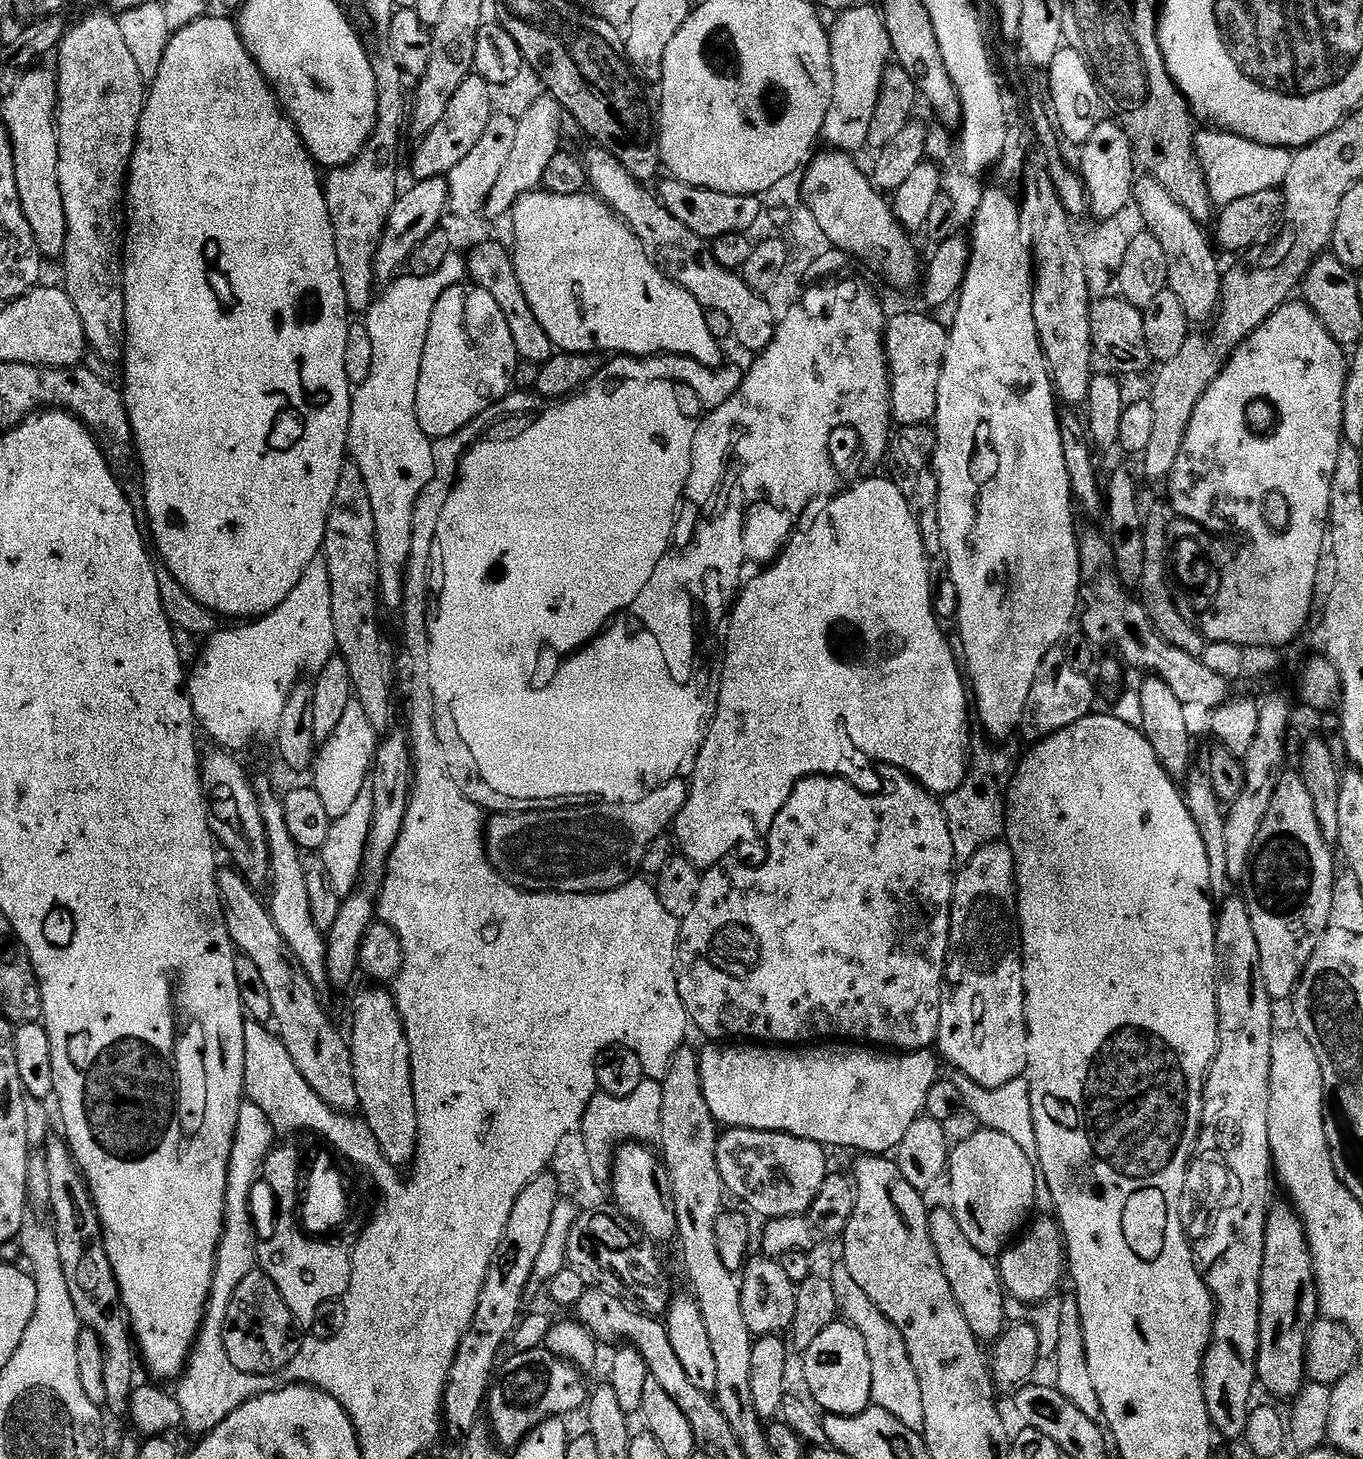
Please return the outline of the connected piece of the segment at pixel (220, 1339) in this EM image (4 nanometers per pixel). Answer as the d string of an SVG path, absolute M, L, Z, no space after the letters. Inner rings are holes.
M245 1019L244 1037L246 1038L244 1094L255 1106L248 1102L240 1106L236 1137L232 1143L230 1166L228 1167L228 1197L226 1198L228 1210L224 1213L224 1236L220 1240L220 1249L216 1251L216 1269L212 1275L212 1295L208 1297L208 1305L204 1308L204 1320L200 1323L200 1332L196 1335L196 1342L192 1346L192 1355L184 1365L183 1373L175 1385L177 1388L174 1389L175 1398L184 1415L183 1427L189 1428L196 1438L207 1436L219 1424L226 1422L226 1418L230 1418L230 1414L234 1414L234 1410L238 1410L238 1406L242 1406L256 1396L261 1396L270 1388L269 1377L246 1374L242 1370L238 1370L238 1366L234 1366L234 1362L230 1362L224 1345L224 1323L230 1298L234 1294L238 1282L242 1282L242 1278L246 1278L246 1274L253 1272L258 1264L258 1239L256 1240L255 1234L252 1233L252 1204L248 1199L251 1198L252 1191L256 1188L256 1180L258 1184L261 1179L264 1160L274 1144L272 1141L274 1131L269 1124L269 1119L280 1116L280 1120L284 1120L284 1128L298 1128L302 1133L310 1134L314 1128L320 1128L316 1134L318 1137L321 1132L340 1132L340 1124L344 1124L348 1117L329 1108L326 1102L322 1102L322 1098L318 1098L318 1094L314 1094L310 1082L306 1082L306 1078L302 1078L302 1074L298 1074L298 1066L294 1066L294 1058L290 1058L286 1046L268 1024L259 1024ZM262 1104L272 1104L272 1114L269 1119L257 1108Z

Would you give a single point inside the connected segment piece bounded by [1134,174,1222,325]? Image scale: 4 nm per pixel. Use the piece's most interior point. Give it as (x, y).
(1194, 274)

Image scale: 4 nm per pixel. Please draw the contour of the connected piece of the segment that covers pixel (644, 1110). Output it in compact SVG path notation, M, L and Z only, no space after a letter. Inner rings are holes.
M645 1078L642 1086L638 1086L634 1094L626 1094L626 1098L614 1098L602 1091L593 1095L590 1106L586 1106L586 1114L582 1118L578 1133L585 1140L589 1169L599 1184L604 1186L611 1181L614 1153L621 1145L629 1142L659 1141L663 1093L664 1086L659 1079Z

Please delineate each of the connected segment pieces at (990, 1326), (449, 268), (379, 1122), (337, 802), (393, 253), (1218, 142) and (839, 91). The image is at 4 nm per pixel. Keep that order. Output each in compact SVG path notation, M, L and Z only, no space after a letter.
M933 1207L928 1214L928 1225L932 1245L942 1266L942 1274L946 1274L946 1282L950 1282L950 1290L962 1310L962 1318L966 1318L977 1340L999 1341L1006 1331L1006 1293L1004 1283L1000 1280L999 1267L994 1263L993 1257L984 1256L978 1250L974 1250L974 1246L970 1246L970 1241L967 1240L966 1234L962 1234L962 1226L958 1226L958 1218L954 1218L951 1207Z
M454 250L442 262L434 274L413 276L400 274L387 285L384 293L372 301L366 313L366 323L370 342L374 346L374 366L370 366L370 378L355 389L350 414L350 430L348 431L348 450L351 463L358 466L362 478L366 482L367 494L374 511L376 528L376 545L379 556L379 588L380 601L385 611L397 613L403 606L404 570L412 550L412 520L416 503L422 492L434 478L433 441L418 426L416 399L418 398L418 374L422 374L422 350L426 350L426 334L430 330L430 314L434 314L434 306L438 306L438 298L446 290L465 283L468 276L468 261L459 251Z
M368 992L352 1016L350 1047L354 1062L354 1078L358 1090L359 1111L377 1139L382 1155L392 1167L404 1170L416 1159L418 1146L418 1114L414 1106L412 1055L404 1023L395 995Z
M353 698L350 706L346 706L346 714L342 714L342 722L338 722L338 730L334 730L334 734L330 734L330 738L323 741L314 765L316 793L322 798L322 803L326 805L326 814L333 821L350 811L358 794L362 794L362 790L369 783L372 761L376 759L377 743L378 734L374 726L370 726L366 710L362 710L359 702Z
M445 177L416 180L413 185L413 188L408 188L405 192L403 189L397 195L394 210L390 210L386 230L376 251L374 270L377 281L391 281L407 265L410 254L418 246L418 242L422 242L426 234L441 227L440 219L448 212L448 181Z
M1215 126L1205 127L1196 133L1196 161L1202 166L1208 193L1216 206L1250 198L1258 191L1279 189L1286 174L1290 174L1292 158L1293 153L1289 149L1271 148Z
M868 2L861 3L859 8L848 8L833 20L836 21L830 24L828 41L834 70L834 90L830 110L826 110L822 140L835 151L856 154L867 142L874 108L878 104L879 88L893 55L891 40L881 9L871 8Z

